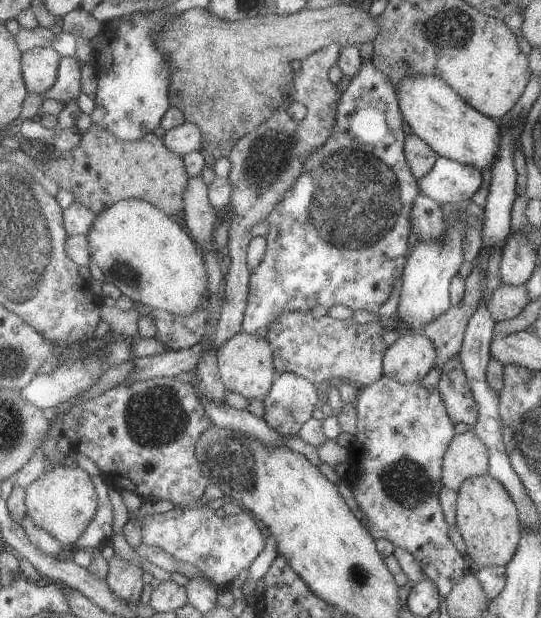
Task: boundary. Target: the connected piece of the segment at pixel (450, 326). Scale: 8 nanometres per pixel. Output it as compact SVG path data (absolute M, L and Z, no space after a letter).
M478 255L473 259L471 273L465 279L464 294L460 304L449 306L447 311L421 328L421 333L434 347L433 367L438 370L460 352L468 319L476 310L481 297L481 275Z

